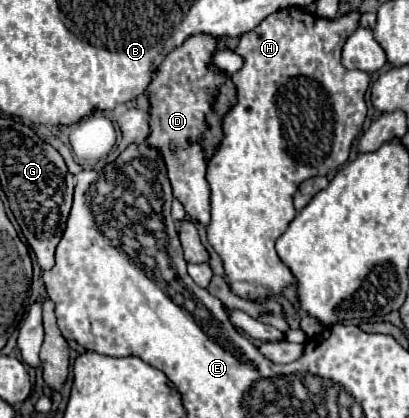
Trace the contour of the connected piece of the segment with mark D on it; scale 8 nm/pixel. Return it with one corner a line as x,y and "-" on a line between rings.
189,36
163,60
163,64
155,70
151,84
147,86
151,134
145,138
145,144
161,154
167,166
173,196
183,204
189,218
205,228
209,224
211,188
205,178
207,156
201,146
201,136
207,128
207,114
211,112
215,92
227,80
227,74
211,64
217,44
219,40
215,36

